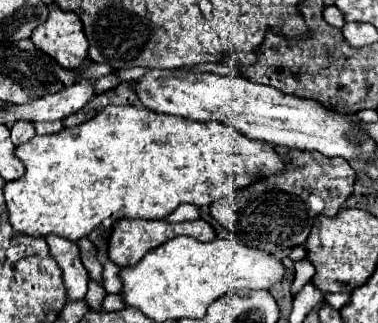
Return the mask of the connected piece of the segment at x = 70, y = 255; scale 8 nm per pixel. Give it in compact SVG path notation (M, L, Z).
M46 237L54 261L60 265L64 275L64 285L68 291L68 301L78 301L86 297L88 291L88 271L84 269L78 253L78 245L64 241L62 237Z

